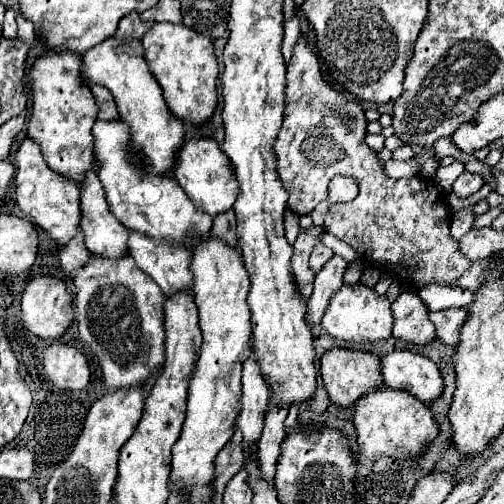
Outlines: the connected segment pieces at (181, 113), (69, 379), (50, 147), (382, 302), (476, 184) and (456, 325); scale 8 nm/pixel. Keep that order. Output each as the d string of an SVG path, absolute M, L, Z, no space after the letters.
M153 24L141 40L149 70L163 88L163 96L171 114L187 124L201 126L211 120L217 108L217 60L213 42L183 28L183 24Z
M51 344L43 356L43 368L49 380L63 390L83 390L89 384L91 372L85 356L73 346Z
M49 50L43 58L35 62L29 74L33 88L33 110L27 134L41 146L43 158L61 176L81 184L85 174L97 168L95 140L91 128L97 120L97 102L91 90L81 80L81 54L55 52Z
M363 284L343 286L337 290L337 296L333 296L321 326L327 330L329 336L345 342L363 344L363 342L387 340L391 338L391 328L393 328L391 302L387 296L379 296L373 288L367 288Z
M463 172L455 184L453 184L453 192L459 196L459 198L467 198L471 194L475 194L477 190L481 190L483 186L483 178L479 174L471 174L471 172Z
M447 308L429 314L431 322L437 328L437 338L443 344L451 344L451 346L457 346L459 330L465 322L465 316L467 316L467 308Z

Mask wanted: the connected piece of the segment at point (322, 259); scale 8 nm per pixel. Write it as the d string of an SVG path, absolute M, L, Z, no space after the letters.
M317 244L313 248L313 252L311 252L311 268L313 268L313 272L319 272L325 266L325 262L331 260L331 256L333 256L333 250L329 250L323 244Z

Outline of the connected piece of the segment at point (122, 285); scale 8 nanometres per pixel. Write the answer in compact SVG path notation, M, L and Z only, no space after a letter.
M91 256L83 268L75 270L73 286L79 336L99 358L103 384L109 390L145 384L165 362L163 304L167 298L161 288L137 268L131 256L121 260Z

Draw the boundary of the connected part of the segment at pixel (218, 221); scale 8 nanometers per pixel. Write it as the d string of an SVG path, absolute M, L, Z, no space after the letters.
M233 210L223 212L223 214L213 218L213 236L217 236L221 242L229 244L231 248L239 250L237 236L235 236L235 214L233 214Z

